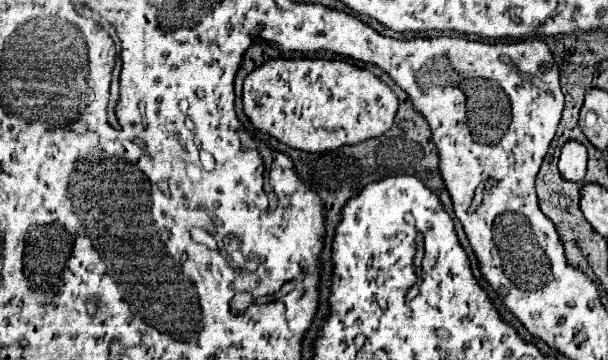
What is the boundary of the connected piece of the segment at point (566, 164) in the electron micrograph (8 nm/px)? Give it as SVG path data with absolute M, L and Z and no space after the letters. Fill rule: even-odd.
M567 142L561 148L559 172L567 182L581 182L587 174L587 150L579 142Z

